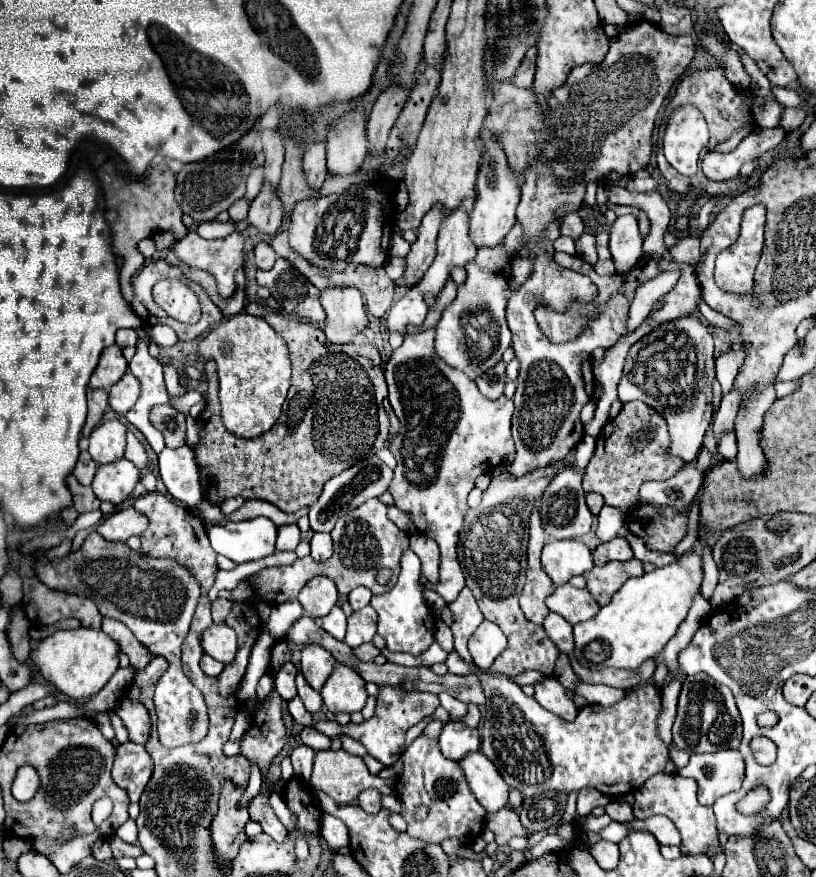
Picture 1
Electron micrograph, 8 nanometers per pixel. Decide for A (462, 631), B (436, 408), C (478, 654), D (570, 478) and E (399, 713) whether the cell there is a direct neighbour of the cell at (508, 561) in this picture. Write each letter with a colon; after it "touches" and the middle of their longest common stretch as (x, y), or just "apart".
A: touches (476, 601)
B: touches (457, 546)
C: touches (505, 637)
D: touches (547, 486)
E: apart

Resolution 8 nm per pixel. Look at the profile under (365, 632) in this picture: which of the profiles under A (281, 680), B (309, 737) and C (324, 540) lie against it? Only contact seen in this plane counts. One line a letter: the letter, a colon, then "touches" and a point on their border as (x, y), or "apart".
A: apart
B: apart
C: apart

